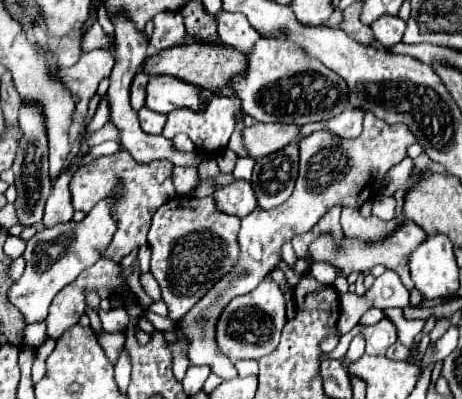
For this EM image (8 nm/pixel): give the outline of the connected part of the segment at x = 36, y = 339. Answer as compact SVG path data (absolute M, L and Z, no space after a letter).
M40 321L40 323L32 323L32 325L26 327L22 345L28 345L28 347L34 347L34 349L36 349L36 347L40 347L46 339L48 339L48 335L46 335L46 323Z

